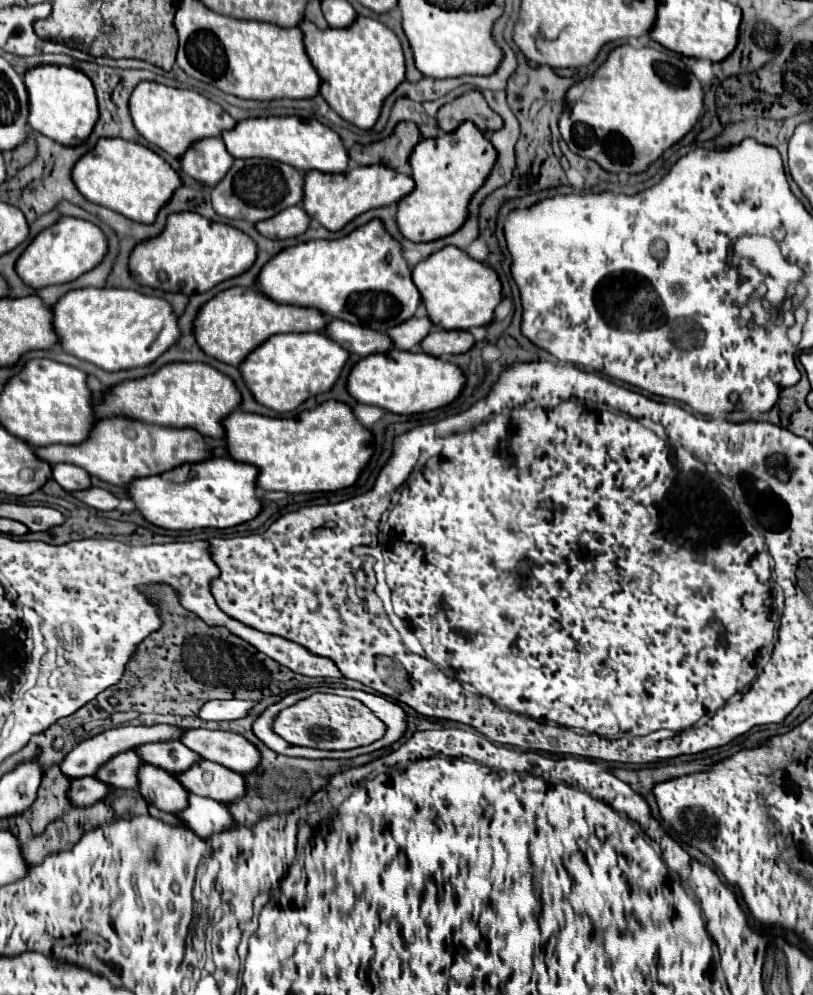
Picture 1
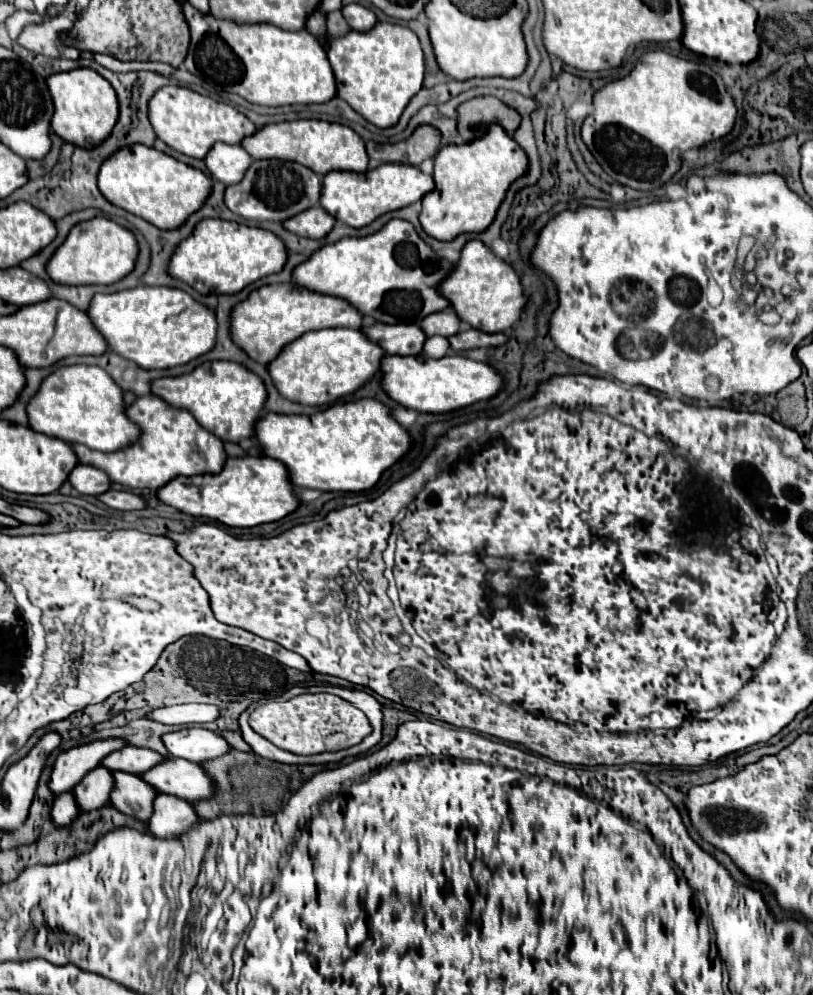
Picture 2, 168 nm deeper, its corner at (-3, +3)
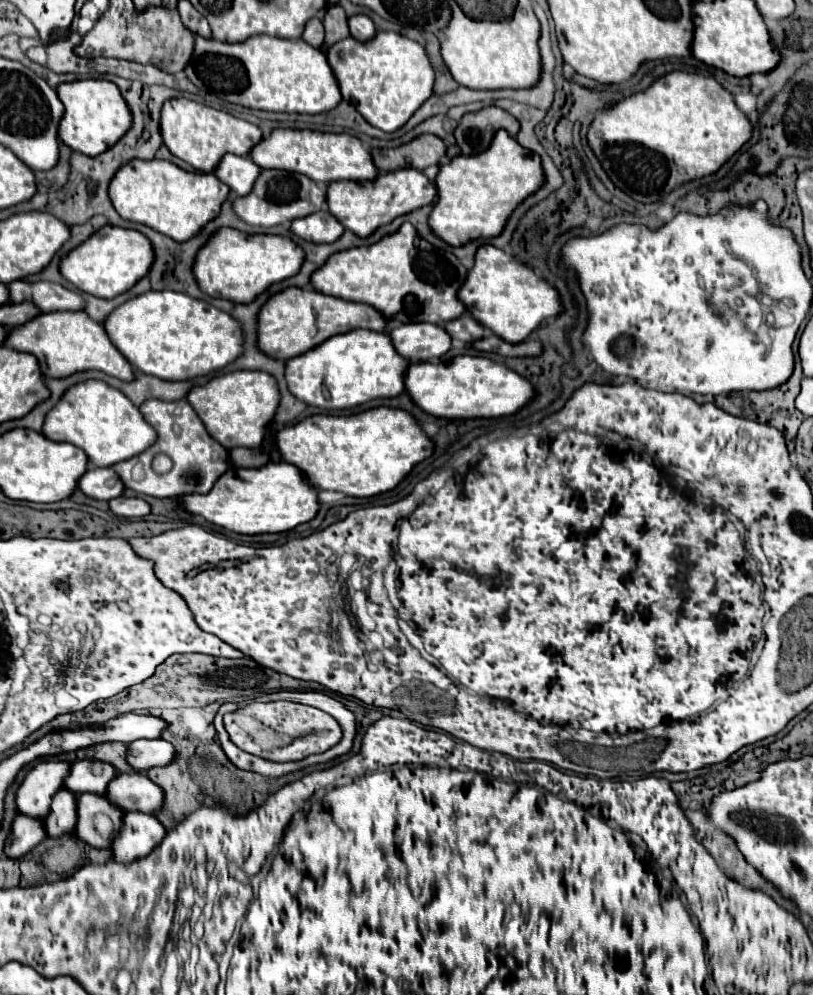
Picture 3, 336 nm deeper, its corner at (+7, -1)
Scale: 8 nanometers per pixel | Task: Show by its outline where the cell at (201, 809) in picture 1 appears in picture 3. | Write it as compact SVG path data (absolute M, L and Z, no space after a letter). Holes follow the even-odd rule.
M130 812L126 814L126 826L122 834L112 844L112 852L118 862L132 862L134 858L142 858L142 854L150 854L154 846L158 846L166 836L166 828L154 814L146 812Z

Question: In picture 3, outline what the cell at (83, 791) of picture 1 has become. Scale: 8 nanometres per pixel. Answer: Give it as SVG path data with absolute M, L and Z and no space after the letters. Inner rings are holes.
M16 816L12 824L12 834L6 842L6 854L12 858L20 858L32 848L36 848L48 834L44 834L44 818L30 818L30 816Z

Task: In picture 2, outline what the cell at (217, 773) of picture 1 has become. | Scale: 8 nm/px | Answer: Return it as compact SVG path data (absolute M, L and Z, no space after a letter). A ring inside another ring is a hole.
M166 758L152 770L142 774L144 782L156 786L156 794L174 794L186 802L198 802L210 798L214 792L210 776L200 768L200 764L186 762L182 758Z

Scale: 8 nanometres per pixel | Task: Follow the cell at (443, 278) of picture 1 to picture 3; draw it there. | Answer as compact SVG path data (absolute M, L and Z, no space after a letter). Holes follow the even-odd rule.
M490 244L476 250L474 266L456 296L476 322L506 342L522 342L542 320L552 318L562 310L554 286L538 278L528 266L512 260L512 256Z

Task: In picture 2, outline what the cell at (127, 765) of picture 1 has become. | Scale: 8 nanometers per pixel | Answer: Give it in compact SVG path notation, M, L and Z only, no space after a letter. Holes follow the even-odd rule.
M98 766L98 768L94 768L92 772L88 772L88 774L72 788L72 794L74 794L74 800L76 800L76 804L78 804L80 814L102 808L102 806L108 802L108 794L110 794L112 786L114 786L112 772L106 770L104 766Z

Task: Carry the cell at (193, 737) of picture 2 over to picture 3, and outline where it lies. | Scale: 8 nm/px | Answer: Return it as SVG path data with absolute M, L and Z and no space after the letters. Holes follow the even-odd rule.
M136 740L128 744L128 762L134 766L134 770L144 772L154 766L166 766L176 758L176 748L164 740Z

